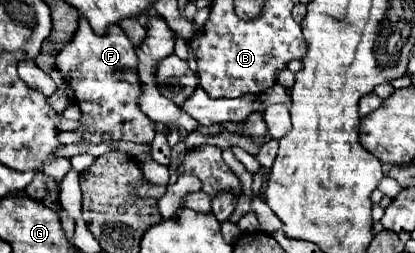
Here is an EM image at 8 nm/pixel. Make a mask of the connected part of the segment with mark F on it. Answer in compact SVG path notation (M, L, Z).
M80 18L78 30L60 54L56 56L56 70L74 92L74 100L82 112L78 128L60 134L60 144L100 144L106 140L126 140L136 144L150 144L154 140L154 122L140 110L140 82L138 58L134 44L120 26L110 26L104 36L94 34L86 18Z

